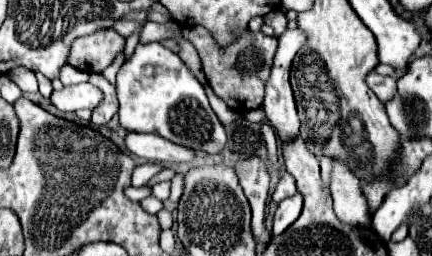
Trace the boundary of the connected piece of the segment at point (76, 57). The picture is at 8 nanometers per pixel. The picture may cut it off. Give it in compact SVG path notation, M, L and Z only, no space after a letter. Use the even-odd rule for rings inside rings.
M95 31L95 35L83 35L75 39L69 51L67 63L85 73L101 73L109 67L119 51L123 51L125 39L115 31Z

